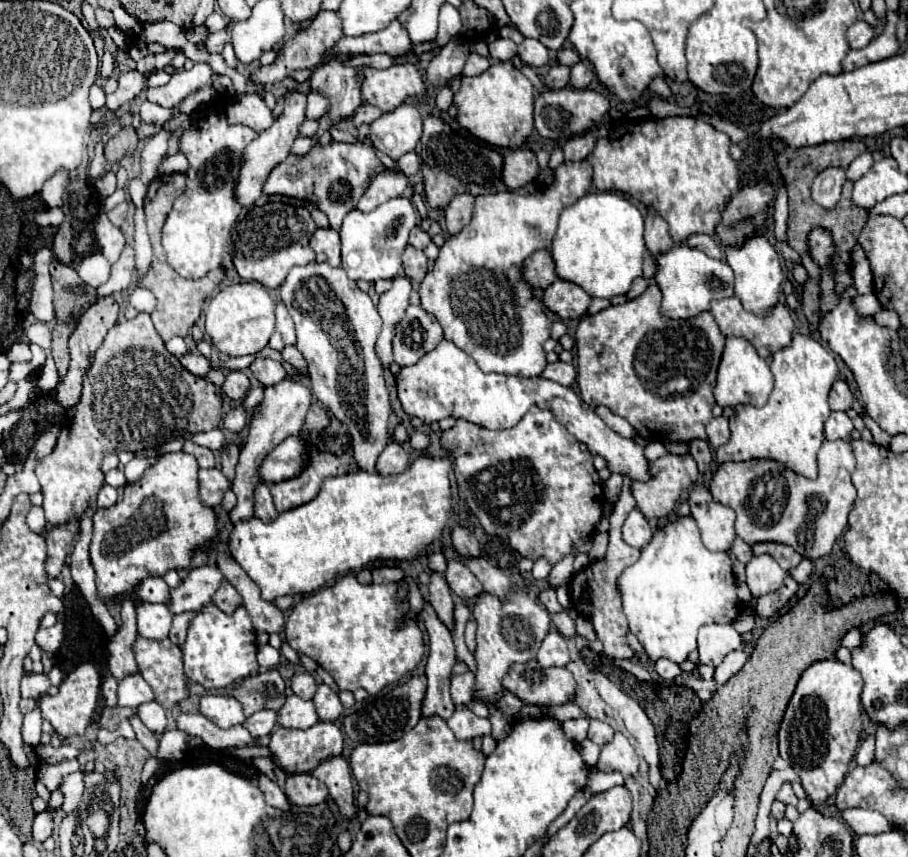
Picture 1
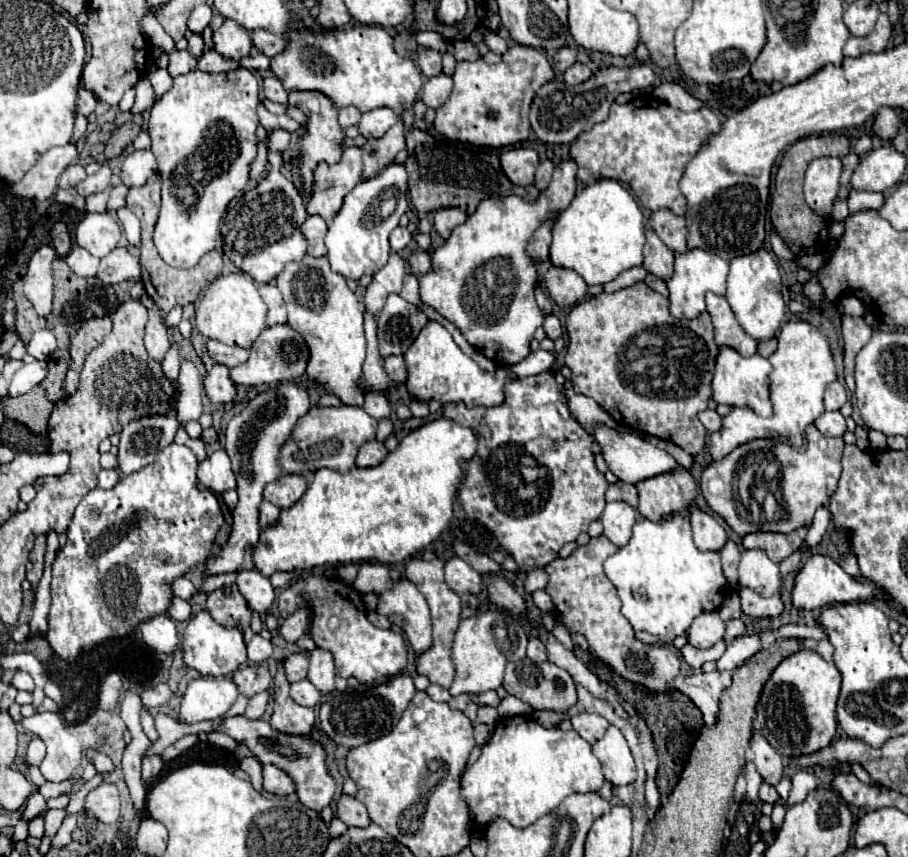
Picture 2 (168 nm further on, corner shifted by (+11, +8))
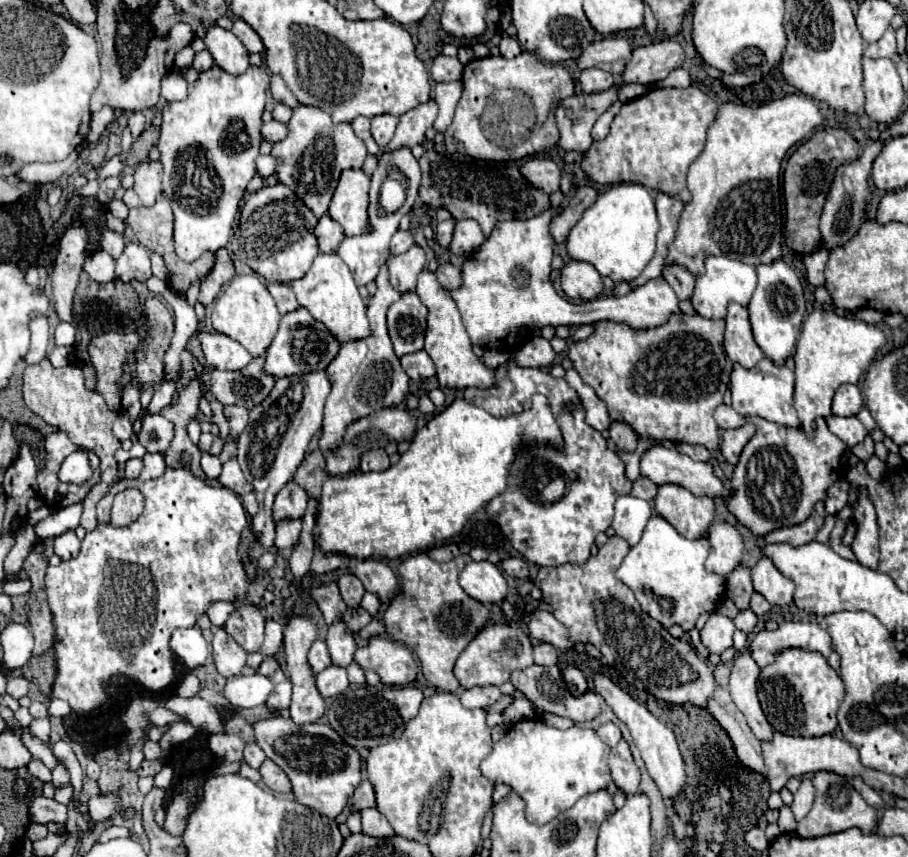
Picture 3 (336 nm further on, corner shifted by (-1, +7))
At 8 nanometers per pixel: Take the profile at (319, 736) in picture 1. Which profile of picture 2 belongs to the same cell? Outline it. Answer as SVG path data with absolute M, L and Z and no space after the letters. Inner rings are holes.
M284 660L278 662L274 678L274 712L270 724L278 732L308 736L314 726L314 710L300 706L290 696L290 682L284 674Z

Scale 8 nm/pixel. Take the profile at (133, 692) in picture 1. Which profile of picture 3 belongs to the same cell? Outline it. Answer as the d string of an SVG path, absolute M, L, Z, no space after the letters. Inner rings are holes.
M188 675L176 689L178 697L194 697L200 691L200 681L194 675Z

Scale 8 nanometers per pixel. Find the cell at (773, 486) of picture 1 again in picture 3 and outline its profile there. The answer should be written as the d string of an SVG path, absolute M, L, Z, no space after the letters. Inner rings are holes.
M754 417L750 421L756 423L758 431L748 441L748 445L744 447L744 451L742 451L742 455L740 455L736 467L734 467L734 475L728 483L728 487L734 493L726 497L726 507L754 535L764 537L766 533L770 533L774 529L800 525L808 519L814 505L818 501L824 501L828 489L838 479L842 479L842 475L844 475L844 461L842 459L844 459L844 453L848 451L848 445L828 431L828 425L826 425L824 419L816 421L816 435L814 437L806 435L802 429L778 425L778 423L760 419L760 417Z

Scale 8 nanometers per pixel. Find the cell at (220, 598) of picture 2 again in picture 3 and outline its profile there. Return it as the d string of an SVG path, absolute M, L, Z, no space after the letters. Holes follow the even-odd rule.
M240 601L240 605L230 613L224 629L250 653L260 651L260 645L264 641L264 623L266 619L258 605Z

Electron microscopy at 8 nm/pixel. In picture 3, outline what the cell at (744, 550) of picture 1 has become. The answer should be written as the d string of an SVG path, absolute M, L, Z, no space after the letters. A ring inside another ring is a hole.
M738 565L726 579L726 597L734 601L734 605L738 609L746 609L750 603L750 595L754 593L752 589L752 577L750 577L750 569L746 565Z

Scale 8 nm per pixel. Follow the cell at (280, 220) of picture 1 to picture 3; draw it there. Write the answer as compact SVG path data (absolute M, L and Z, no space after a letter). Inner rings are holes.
M274 183L274 185L266 185L256 193L250 193L240 209L240 221L238 221L238 229L234 233L234 237L240 243L240 251L244 253L244 263L256 271L258 275L262 275L266 281L270 283L290 283L294 279L300 279L314 263L316 255L318 255L318 245L316 245L316 237L314 227L316 227L318 219L314 217L314 213L304 205L304 201L298 199L298 195L282 185L282 183Z

